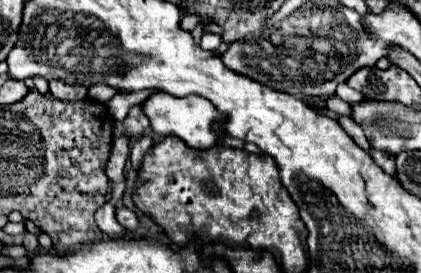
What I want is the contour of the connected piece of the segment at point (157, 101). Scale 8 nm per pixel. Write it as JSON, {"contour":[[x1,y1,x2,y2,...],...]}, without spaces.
{"contour":[[156,92,140,104,140,110,150,120,150,128,154,134,178,136,190,148,198,148,198,150,206,150,206,148,216,146,218,138,216,138,216,134,212,134,212,122,224,120,224,114,216,114,214,106,206,98,200,98,196,94,192,94,188,98,172,98,170,94,158,94]]}

